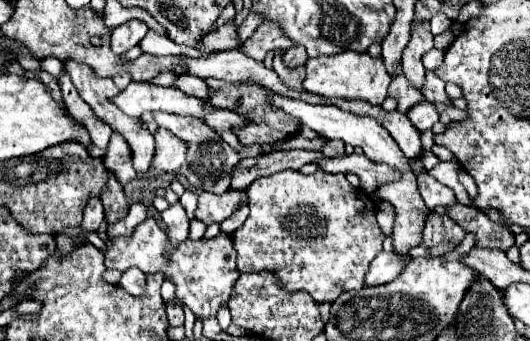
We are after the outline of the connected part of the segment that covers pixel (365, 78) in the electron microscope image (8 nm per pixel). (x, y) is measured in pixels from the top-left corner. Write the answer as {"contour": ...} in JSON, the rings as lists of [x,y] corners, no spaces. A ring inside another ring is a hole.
{"contour":[[[339,53],[339,55],[323,55],[309,59],[305,63],[305,79],[303,89],[327,99],[361,99],[367,103],[383,103],[387,97],[387,87],[391,83],[391,77],[383,65],[381,57],[371,57],[369,53]]]}

